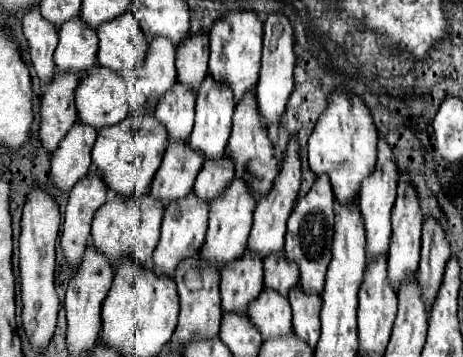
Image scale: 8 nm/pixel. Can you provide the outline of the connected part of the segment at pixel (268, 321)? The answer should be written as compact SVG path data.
M264 290L246 314L264 340L282 338L292 332L290 302L274 290Z

